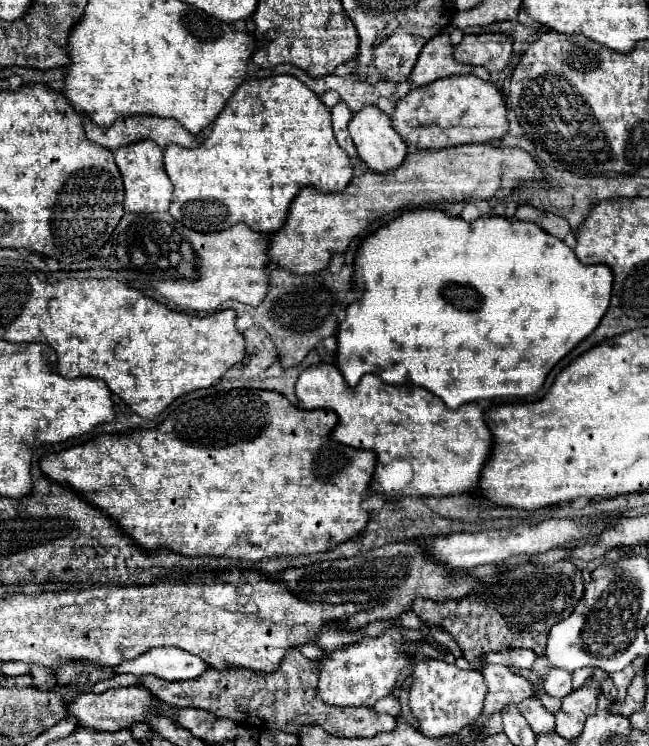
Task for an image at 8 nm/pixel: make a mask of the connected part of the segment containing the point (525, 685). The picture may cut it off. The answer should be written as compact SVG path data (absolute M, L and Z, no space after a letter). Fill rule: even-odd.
M486 663L482 667L482 675L486 679L486 703L482 707L482 715L474 721L474 725L484 725L490 715L502 711L508 703L522 703L526 699L540 699L540 687L520 675L510 673L504 665Z

